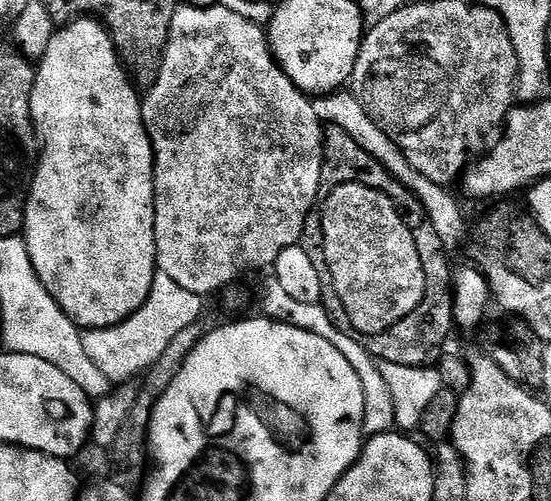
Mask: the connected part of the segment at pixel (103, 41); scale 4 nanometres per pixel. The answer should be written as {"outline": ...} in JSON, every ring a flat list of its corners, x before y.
{"outline":[[82,16,82,17,80,17,80,18,78,18,78,19,76,19,76,20,73,20,73,21,70,21,70,22,69,22,69,23,68,23,68,24,65,24,65,25,62,25,62,26,61,26,61,27,60,27,60,29,58,29,58,30,57,30,57,31,56,31,56,33,54,33,54,36,53,36,53,38,52,38,52,39,51,39,51,40,50,40,50,43,49,43,49,44,47,44,47,46,46,46,46,52,45,52,45,54,44,54,44,55,42,55,42,57,41,57,41,58,40,58,40,59,39,59,39,61,38,61,38,62,37,62,37,63,36,63,36,66,37,66,37,75,35,75,35,76,34,76,34,78,33,78,33,91,31,91,31,92,30,92,30,94,29,94,29,114,30,114,30,116,31,116,31,117,33,117,33,126,34,126,34,128,35,128,35,129,37,129,37,130,38,130,38,134,37,134,37,138,38,138,38,140,39,140,39,141,41,141,41,155,39,155,39,156,38,156,38,158,37,158,37,171,35,171,35,172,34,172,34,174,33,174,33,183,31,183,31,184,30,184,30,186,29,186,29,199,27,199,27,200,26,200,26,202,25,202,25,234,24,234,24,233,23,233,23,241,24,241,24,245,25,245,25,250,26,250,26,252,27,252,27,253,28,253,28,254,29,254,29,260,30,260,30,264,31,264,31,265,32,265,32,266,33,266,33,271,34,271,34,273,35,273,35,274,36,274,36,275,37,275,37,278,38,278,38,280,39,280,39,281,40,281,40,282,41,282,41,284,42,284,42,285,44,285,44,286,45,286,45,290,46,290,46,292,48,292,48,293,49,293,49,295,50,295,50,297,51,297,51,298,52,298,52,299,53,299,53,301,54,301,54,303,55,303,55,305,56,305,56,306,57,306,57,307,58,307,58,309,59,309,59,310,60,310,60,311,61,311,61,313,62,313,62,314,63,314,63,315,64,315,64,316,65,316,65,318,67,318,67,319,68,319,68,320,69,320,69,321,70,321,70,322,72,322,72,323,73,323,73,325,74,325,74,326,75,326,75,327,78,327,78,328,84,328,84,329,85,329,85,330,93,330,93,329,105,329,105,328,107,328,107,327,108,327,108,326,113,326,113,325,119,325,119,324,120,324,120,323,121,323,121,322,122,322,122,321,124,321,124,319,125,319,125,318,128,318,128,317,129,317,129,315,130,315,130,314,131,314,131,313,133,313,133,311,135,311,135,310,137,310,137,309,138,309,138,308,139,308,139,307,140,307,140,306,141,306,141,305,142,305,142,304,143,304,143,303,144,303,144,302,145,302,145,300,146,300,146,298,148,298,148,294,149,294,149,289,151,289,151,287,152,287,152,285,153,285,153,282,154,282,154,279,155,279,155,251,154,251,154,248,153,248,153,223,152,223,152,221,151,221,151,207,152,207,152,204,153,204,153,177,152,177,152,175,151,175,151,166,150,166,150,163,149,163,149,162,148,162,148,161,147,161,147,158,146,158,146,155,145,155,145,158,144,158,144,156,143,156,143,155,141,155,141,142,142,142,142,146,143,146,143,139,144,139,144,138,145,138,145,127,144,127,144,126,142,126,142,124,141,124,141,104,142,104,142,99,141,99,141,98,140,98,140,97,139,97,139,94,136,94,136,92,135,92,135,91,133,91,133,90,121,90,121,81,123,81,123,80,124,80,124,78,125,78,125,74,126,74,126,71,125,71,125,70,124,70,124,69,123,69,123,66,122,66,122,63,121,63,121,62,120,62,120,61,119,61,119,59,118,59,118,57,117,57,117,51,116,51,116,50,114,50,114,48,113,48,113,39,112,39,112,38,110,38,110,36,109,36,109,34,108,34,108,31,107,31,107,30,106,30,106,29,105,29,105,27,104,27,104,25,102,25,102,23,101,23,101,22,100,22,100,21,97,21,97,20,94,20,94,19,93,19,93,18,92,18,92,17,89,17,89,16]]}

